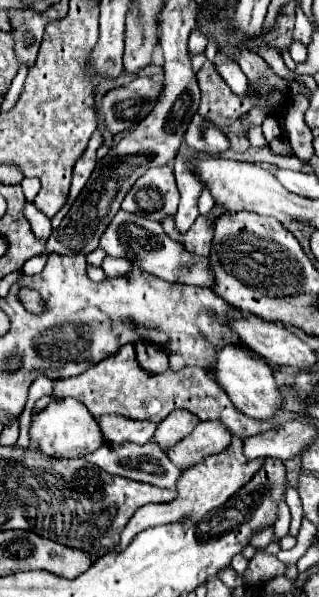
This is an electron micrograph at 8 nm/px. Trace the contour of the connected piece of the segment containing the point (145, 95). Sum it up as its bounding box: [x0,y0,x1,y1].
[99,78,163,134]

